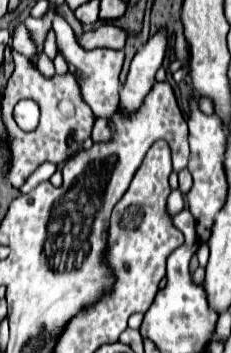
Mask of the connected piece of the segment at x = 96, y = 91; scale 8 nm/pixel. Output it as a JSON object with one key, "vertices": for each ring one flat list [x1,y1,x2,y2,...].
{"vertices":[[55,16,52,22,56,34,57,52,65,58,69,72,75,74,77,84,81,86,81,96,87,106,91,106,91,112,95,118,111,118,113,112,119,106,119,72,123,66,123,50,111,50,111,48,97,48,97,50,85,50,77,44,77,38,63,16]]}

